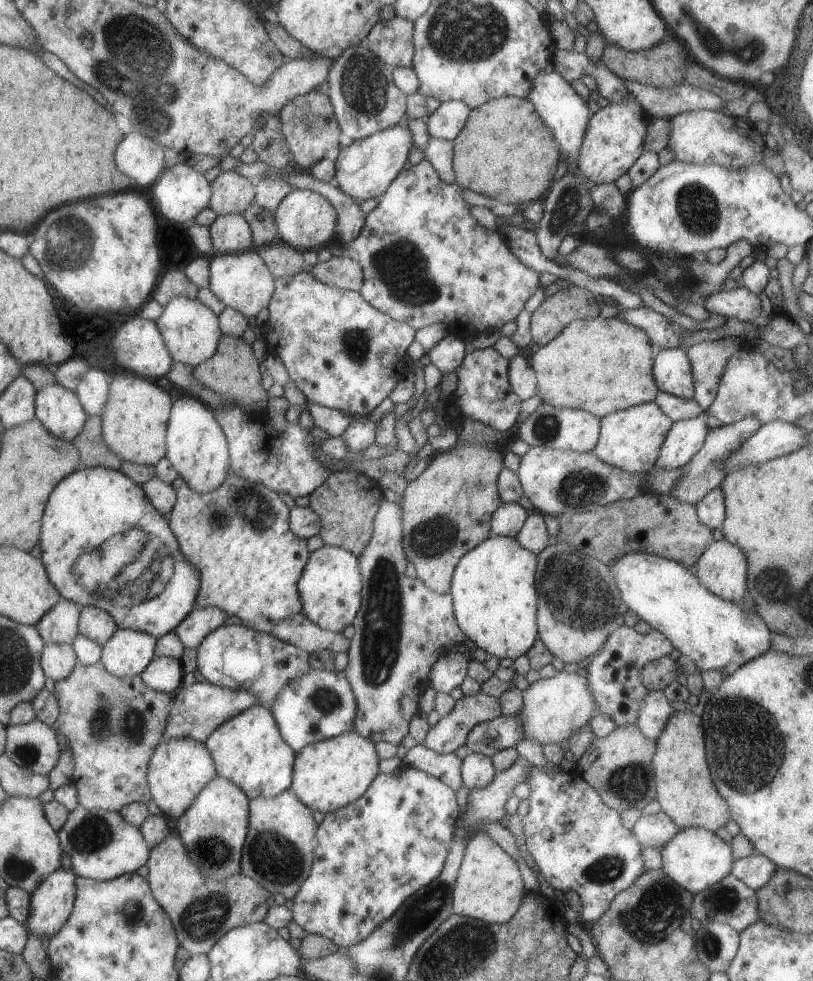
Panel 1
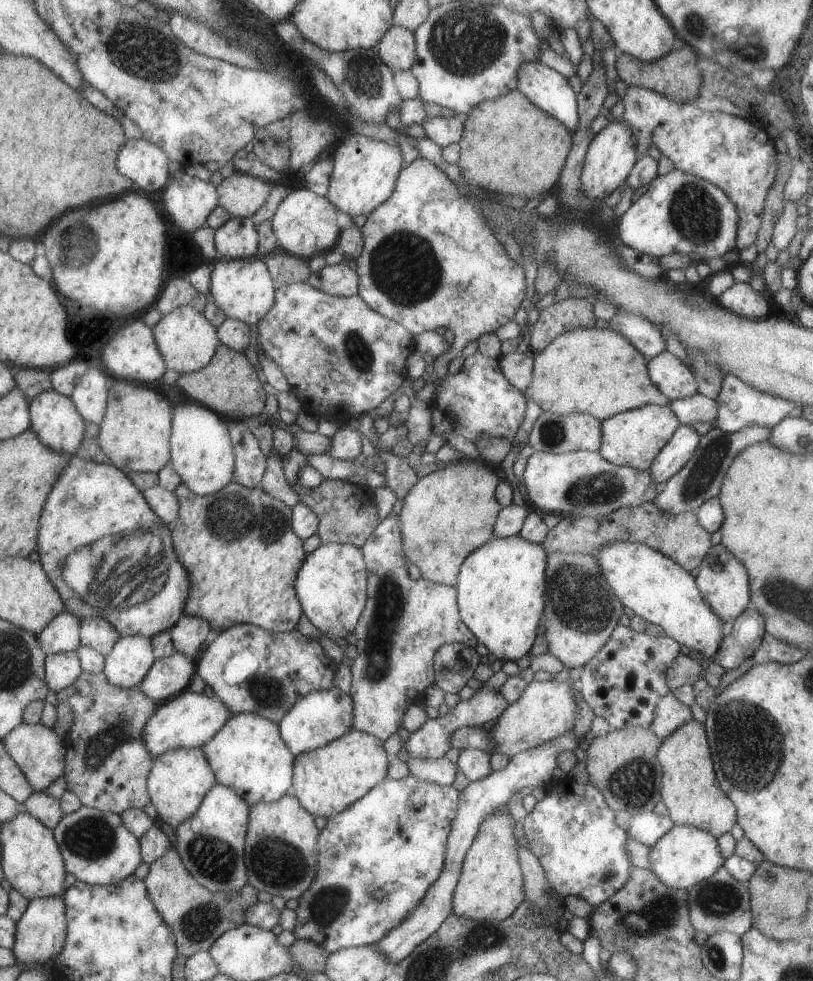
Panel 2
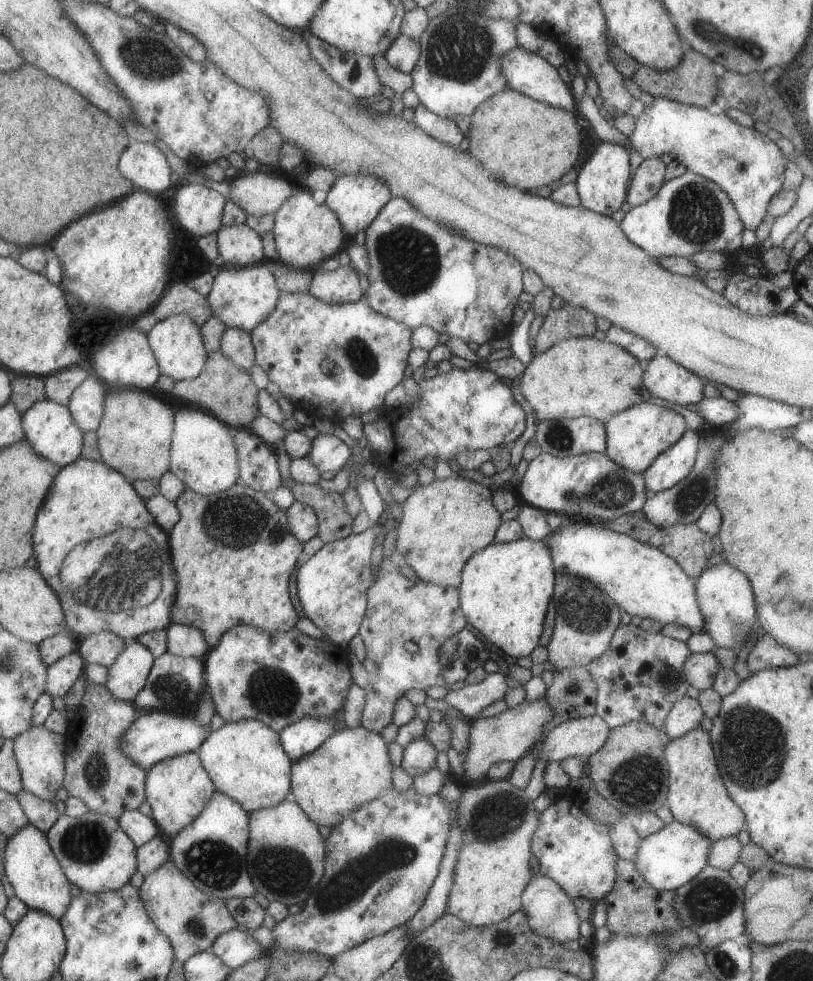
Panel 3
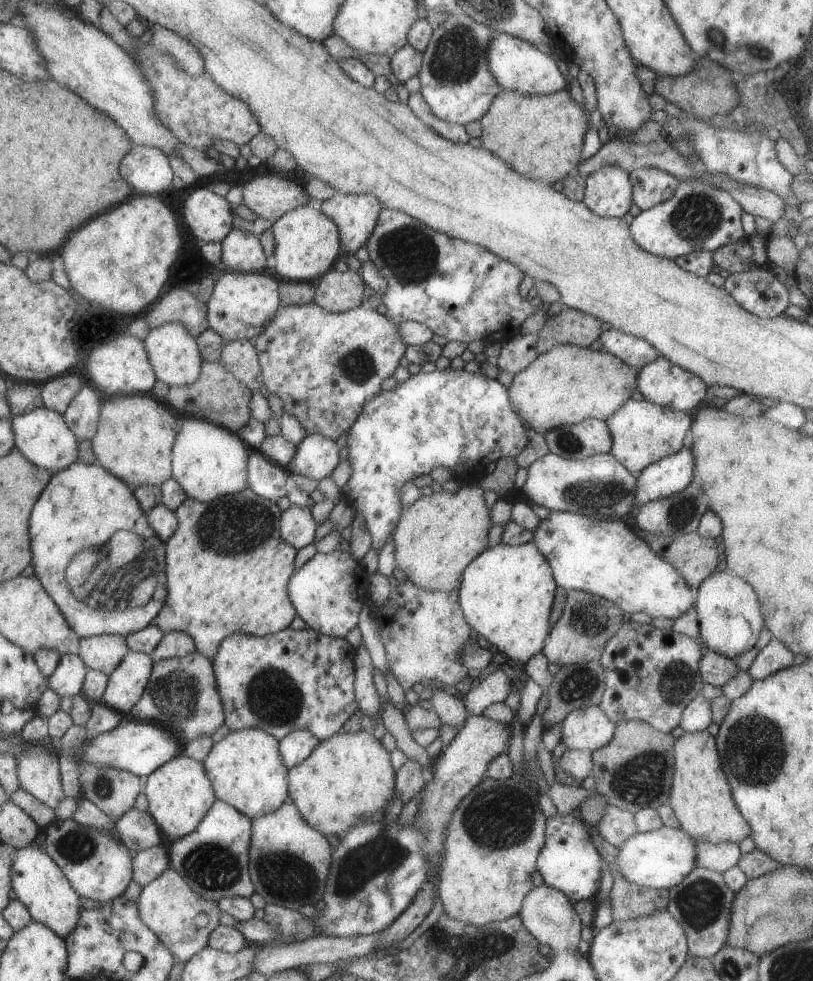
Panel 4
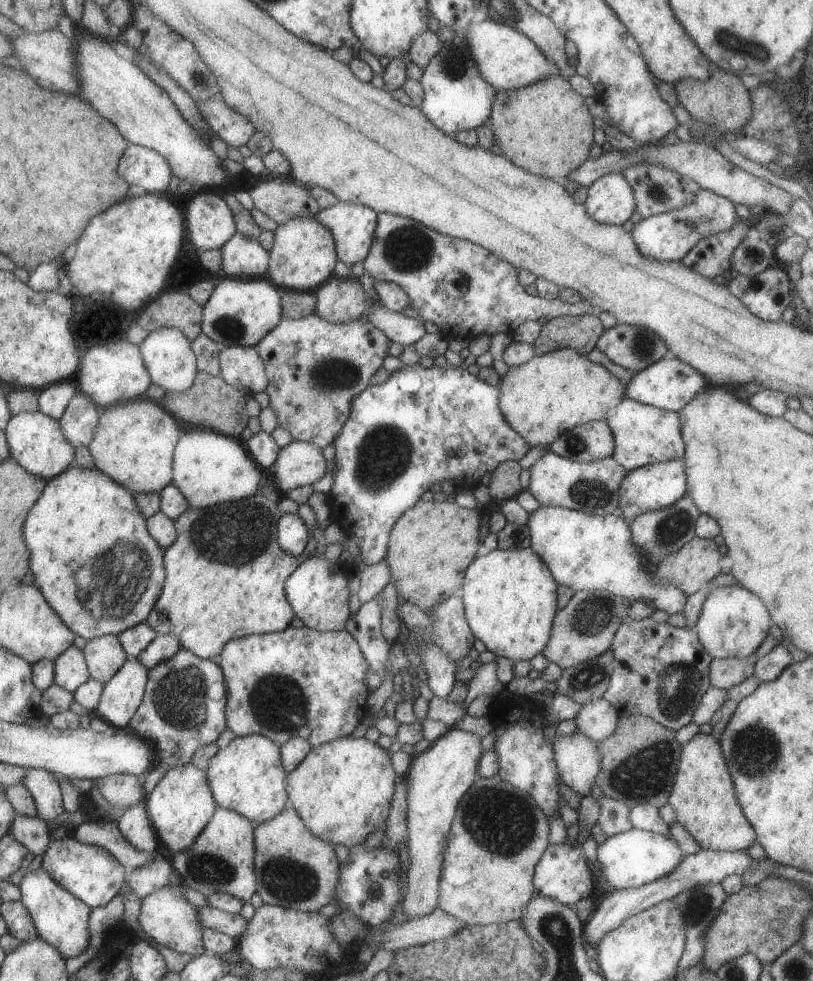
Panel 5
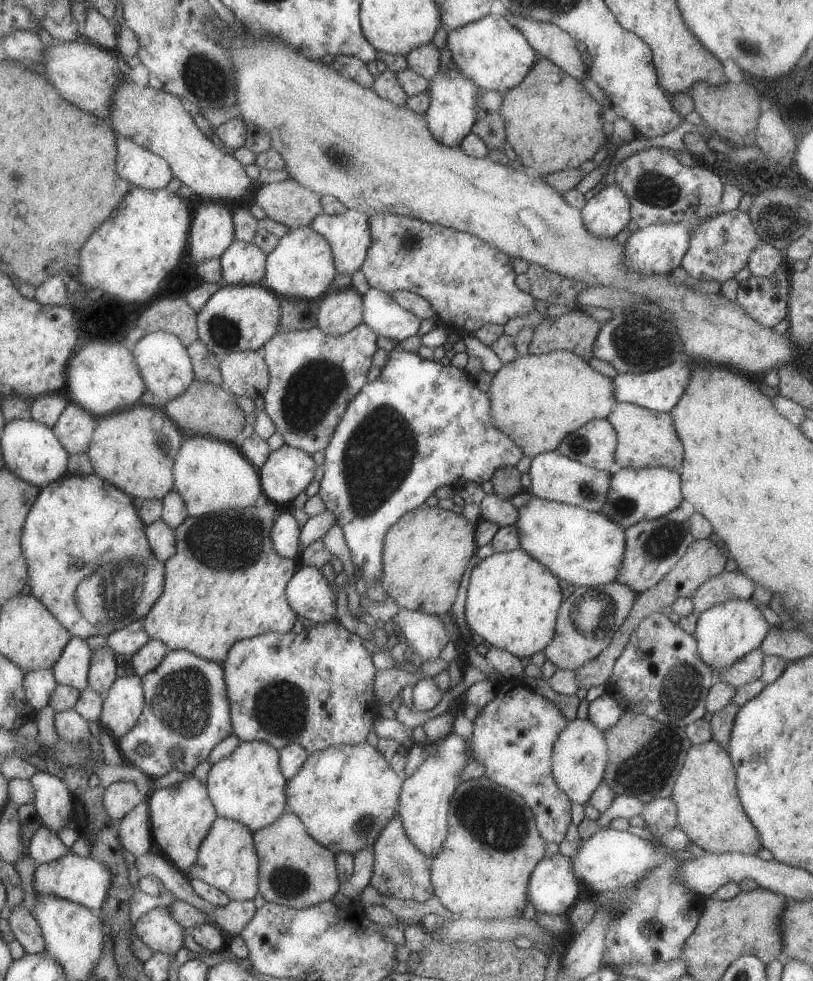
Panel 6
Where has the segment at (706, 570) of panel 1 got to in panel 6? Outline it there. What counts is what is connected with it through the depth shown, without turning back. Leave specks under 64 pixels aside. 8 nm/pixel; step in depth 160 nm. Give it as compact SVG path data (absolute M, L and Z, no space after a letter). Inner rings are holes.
M731 599L698 613L693 636L699 658L710 668L715 678L750 650L760 648L761 641L770 628L771 625L751 602Z

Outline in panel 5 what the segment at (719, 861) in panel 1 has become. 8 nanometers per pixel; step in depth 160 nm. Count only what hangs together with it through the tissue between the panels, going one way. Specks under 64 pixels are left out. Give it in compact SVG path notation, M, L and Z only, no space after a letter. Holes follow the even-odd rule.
M635 828L608 836L595 847L595 858L599 864L599 875L596 879L607 882L608 891L635 888L654 881L670 873L681 862L683 856L682 850L670 835L666 838L662 834Z

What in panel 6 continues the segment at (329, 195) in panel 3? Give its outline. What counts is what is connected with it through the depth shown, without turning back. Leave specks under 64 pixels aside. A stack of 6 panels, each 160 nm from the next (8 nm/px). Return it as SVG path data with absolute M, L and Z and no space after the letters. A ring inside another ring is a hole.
M347 209L338 215L321 214L308 227L327 241L336 274L351 276L360 270L371 242L365 213Z

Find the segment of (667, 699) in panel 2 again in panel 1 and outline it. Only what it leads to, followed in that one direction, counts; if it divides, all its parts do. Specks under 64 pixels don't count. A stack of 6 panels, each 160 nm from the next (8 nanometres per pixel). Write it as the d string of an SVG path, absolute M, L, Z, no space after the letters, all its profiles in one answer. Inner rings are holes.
M649 691L640 702L638 717L634 724L643 736L655 741L674 712L663 691Z

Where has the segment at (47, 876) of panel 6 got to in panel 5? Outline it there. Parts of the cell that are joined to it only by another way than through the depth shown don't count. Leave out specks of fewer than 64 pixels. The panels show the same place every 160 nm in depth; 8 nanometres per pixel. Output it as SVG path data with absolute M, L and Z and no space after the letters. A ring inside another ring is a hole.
M71 834L61 841L52 840L43 853L40 867L69 894L78 898L83 904L100 907L113 898L121 883L126 880L128 870L124 869L110 852L104 848L84 845L77 842Z

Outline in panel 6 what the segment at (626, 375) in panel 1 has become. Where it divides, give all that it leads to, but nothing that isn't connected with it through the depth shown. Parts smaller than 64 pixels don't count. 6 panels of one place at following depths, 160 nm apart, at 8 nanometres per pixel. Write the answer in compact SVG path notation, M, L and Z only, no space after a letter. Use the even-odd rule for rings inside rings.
M564 350L542 355L517 356L503 363L493 375L487 392L493 426L506 434L521 449L522 454L530 459L539 453L556 450L561 440L582 424L593 419L605 419L617 403L613 393L610 378L591 369L576 354Z

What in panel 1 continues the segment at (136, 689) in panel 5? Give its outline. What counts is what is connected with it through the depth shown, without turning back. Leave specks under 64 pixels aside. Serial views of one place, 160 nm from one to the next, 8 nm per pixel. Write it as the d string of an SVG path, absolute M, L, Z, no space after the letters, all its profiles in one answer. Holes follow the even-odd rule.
M115 629L102 644L99 662L117 678L140 675L154 657L156 638L131 629Z

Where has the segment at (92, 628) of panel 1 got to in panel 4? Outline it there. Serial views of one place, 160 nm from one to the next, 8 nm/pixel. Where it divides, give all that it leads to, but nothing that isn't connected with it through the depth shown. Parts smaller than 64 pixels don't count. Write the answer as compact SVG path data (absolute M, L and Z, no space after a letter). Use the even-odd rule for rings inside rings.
M95 635L79 639L78 655L91 670L109 676L128 652L125 638L119 635Z

